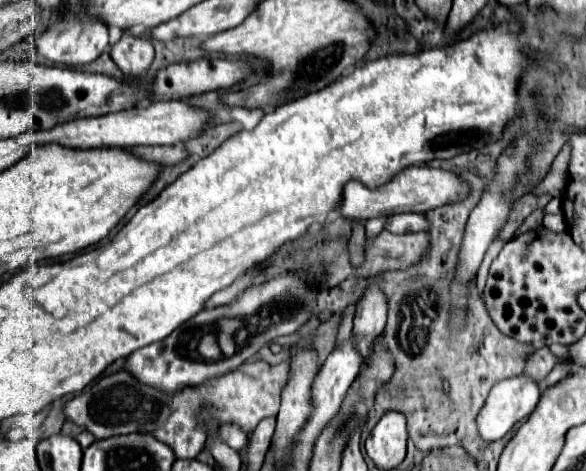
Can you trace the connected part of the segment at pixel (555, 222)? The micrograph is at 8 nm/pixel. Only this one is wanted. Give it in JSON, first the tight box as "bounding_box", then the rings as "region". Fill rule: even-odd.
{"bounding_box":[543,214,566,232],"region":[[[547,214],[543,218],[543,225],[551,231],[560,232],[565,230],[566,222],[562,215],[558,214]]]}

